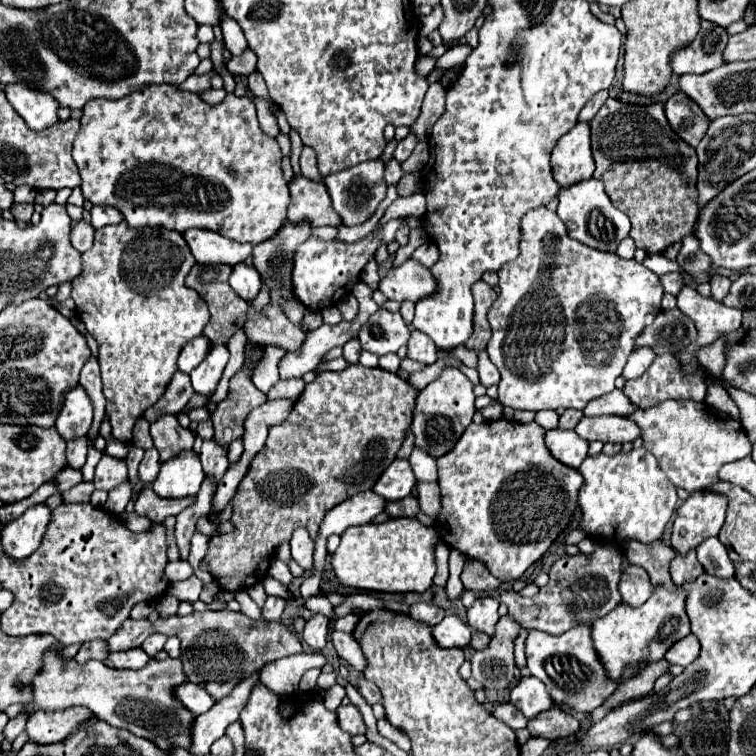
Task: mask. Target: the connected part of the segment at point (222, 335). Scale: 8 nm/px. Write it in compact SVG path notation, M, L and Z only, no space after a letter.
M195 263L195 267L191 269L191 273L187 275L187 281L185 281L207 301L209 311L211 311L211 321L207 323L207 329L203 333L207 339L217 341L217 343L227 343L233 337L233 333L245 325L247 311L249 311L247 301L243 301L239 295L235 295L235 291L229 285L231 269L233 269L231 265L199 265L199 263Z

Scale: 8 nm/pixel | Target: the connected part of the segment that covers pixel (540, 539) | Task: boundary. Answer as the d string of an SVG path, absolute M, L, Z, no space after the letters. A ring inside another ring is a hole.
M507 419L483 421L481 425L471 423L465 429L463 437L455 443L455 449L451 449L451 453L445 453L443 457L437 459L437 471L439 471L437 483L441 487L441 503L443 503L443 511L437 517L437 521L435 521L435 529L437 529L439 537L443 539L445 545L455 547L465 557L473 557L473 559L483 561L487 565L487 569L491 571L491 575L495 575L501 581L515 581L515 579L519 579L535 561L539 561L545 555L545 551L553 545L553 541L567 529L569 521L573 519L575 511L579 509L579 489L583 487L583 475L577 469L569 469L567 465L563 465L563 463L559 463L557 459L551 457L549 449L545 447L543 433L545 433L545 429L539 427L535 421L533 423L527 423L527 425L517 423L517 421L507 421Z

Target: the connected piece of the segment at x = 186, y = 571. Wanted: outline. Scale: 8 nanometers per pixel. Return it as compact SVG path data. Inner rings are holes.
M169 561L165 567L165 575L169 577L169 581L183 581L191 573L193 573L193 569L187 561Z

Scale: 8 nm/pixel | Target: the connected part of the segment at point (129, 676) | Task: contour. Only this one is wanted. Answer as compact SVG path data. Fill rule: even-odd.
M55 649L55 653L47 653L43 673L35 675L35 681L31 681L31 705L23 705L23 709L39 711L83 705L109 725L123 727L137 737L151 739L163 751L169 751L171 747L187 749L193 713L187 713L187 709L173 699L173 687L185 681L179 659L151 659L139 671L119 671L101 661L87 661L85 665L79 665L75 657L67 659L63 649Z

